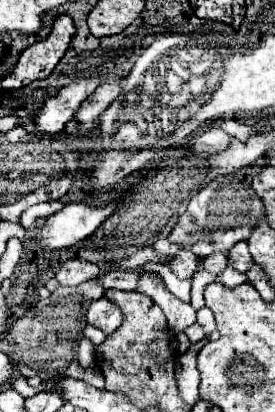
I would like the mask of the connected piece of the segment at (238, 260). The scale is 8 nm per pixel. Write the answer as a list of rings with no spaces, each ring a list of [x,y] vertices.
[[[239,241],[237,245],[233,245],[233,247],[229,249],[227,257],[229,257],[229,261],[231,261],[231,267],[233,267],[235,271],[239,271],[239,273],[245,273],[245,271],[253,265],[253,257],[251,257],[245,241]]]

